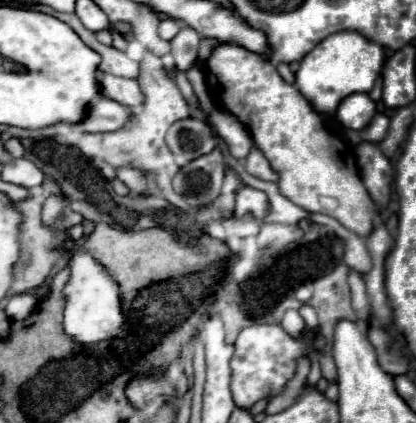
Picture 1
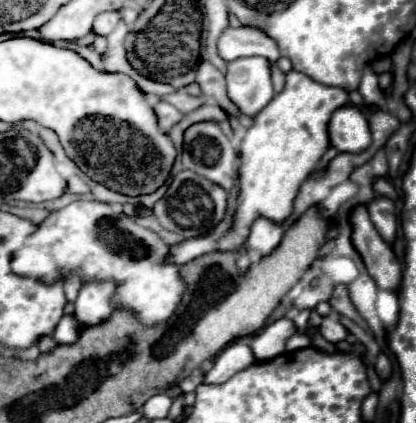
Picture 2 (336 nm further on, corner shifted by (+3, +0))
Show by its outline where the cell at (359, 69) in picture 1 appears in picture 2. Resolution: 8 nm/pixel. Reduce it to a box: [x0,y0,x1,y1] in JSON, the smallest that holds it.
[218,70,348,252]

